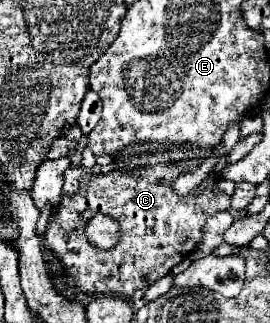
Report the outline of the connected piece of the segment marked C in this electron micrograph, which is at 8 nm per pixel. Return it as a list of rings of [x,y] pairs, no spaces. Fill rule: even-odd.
[[[168,148],[166,152],[156,154],[134,156],[132,160],[142,162],[140,180],[118,170],[98,176],[84,172],[84,168],[80,166],[70,166],[66,170],[62,202],[58,206],[56,220],[48,224],[44,248],[62,262],[64,278],[70,288],[76,288],[78,292],[90,296],[108,294],[130,298],[134,290],[146,290],[150,284],[160,280],[172,266],[176,266],[176,262],[182,262],[200,244],[206,220],[212,214],[230,208],[230,196],[212,192],[214,182],[200,196],[174,194],[172,182],[182,172],[182,166],[190,164],[190,160],[184,158],[180,162],[166,162],[166,158],[170,158],[170,152],[176,152],[176,148]],[[96,212],[108,214],[120,224],[122,238],[112,250],[98,250],[88,244],[84,236],[86,222]]]

